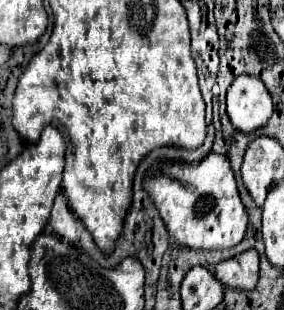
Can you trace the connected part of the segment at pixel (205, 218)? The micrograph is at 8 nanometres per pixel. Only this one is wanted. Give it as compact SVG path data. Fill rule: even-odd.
M209 152L199 164L157 162L157 174L145 186L155 208L169 228L171 242L189 250L227 250L237 246L247 228L247 212L239 200L229 160Z

